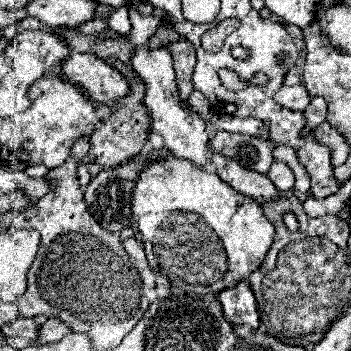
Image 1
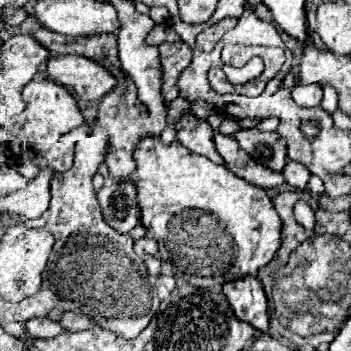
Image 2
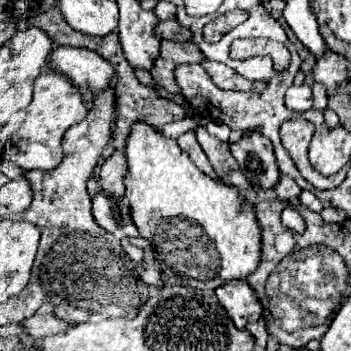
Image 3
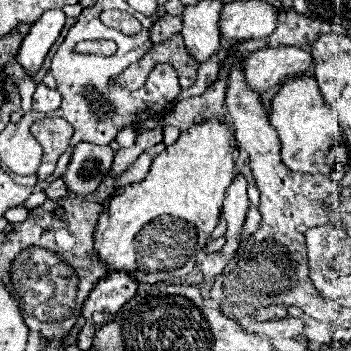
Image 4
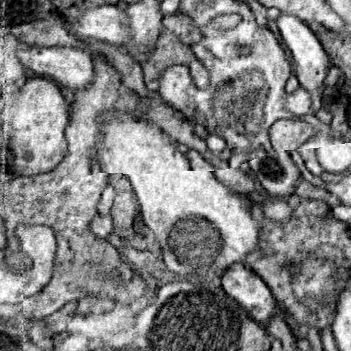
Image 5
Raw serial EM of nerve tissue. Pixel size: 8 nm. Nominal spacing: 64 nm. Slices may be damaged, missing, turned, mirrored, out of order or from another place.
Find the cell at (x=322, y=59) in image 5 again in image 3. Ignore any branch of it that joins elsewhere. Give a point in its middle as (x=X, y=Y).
(x=299, y=17)

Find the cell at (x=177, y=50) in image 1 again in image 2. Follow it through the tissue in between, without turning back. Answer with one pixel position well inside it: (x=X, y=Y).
(x=176, y=58)

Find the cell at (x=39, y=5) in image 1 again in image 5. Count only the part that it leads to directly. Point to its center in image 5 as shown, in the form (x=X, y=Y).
(x=113, y=25)

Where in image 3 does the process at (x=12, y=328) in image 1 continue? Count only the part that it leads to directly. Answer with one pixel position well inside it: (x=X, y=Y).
(x=38, y=326)

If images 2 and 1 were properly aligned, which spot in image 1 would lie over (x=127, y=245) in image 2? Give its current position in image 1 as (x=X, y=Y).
(x=115, y=244)

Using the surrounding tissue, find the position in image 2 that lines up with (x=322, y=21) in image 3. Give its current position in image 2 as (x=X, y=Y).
(x=313, y=24)

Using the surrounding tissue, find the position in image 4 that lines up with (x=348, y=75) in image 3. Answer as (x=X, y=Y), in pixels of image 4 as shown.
(x=1, y=77)

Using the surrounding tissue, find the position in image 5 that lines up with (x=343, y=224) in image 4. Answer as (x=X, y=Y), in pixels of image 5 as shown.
(x=16, y=222)

